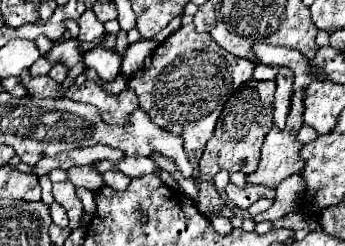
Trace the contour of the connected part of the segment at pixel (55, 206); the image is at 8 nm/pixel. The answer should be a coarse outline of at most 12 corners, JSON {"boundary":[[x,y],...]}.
{"boundary":[[50,204],[50,218],[56,226],[68,226],[66,210]]}

